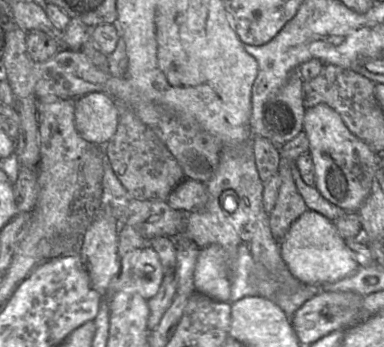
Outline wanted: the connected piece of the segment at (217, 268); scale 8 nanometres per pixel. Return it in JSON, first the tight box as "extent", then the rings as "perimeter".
{"extent":[194,245,230,302],"perimeter":[[[217,245],[201,249],[194,271],[195,292],[216,301],[228,302],[230,284],[226,252]]]}

